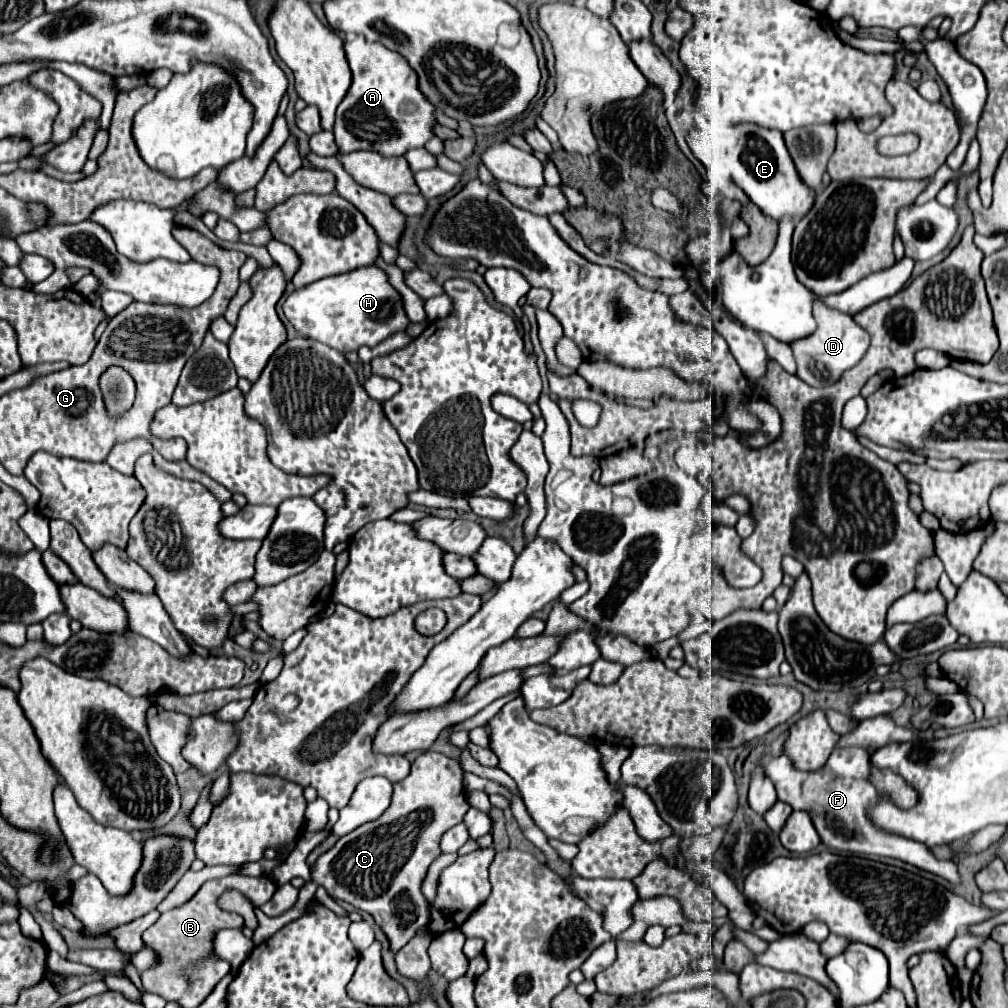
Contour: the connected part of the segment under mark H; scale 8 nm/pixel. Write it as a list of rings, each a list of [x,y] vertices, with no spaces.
[[[376,264],[340,276],[328,276],[294,290],[284,302],[284,314],[302,336],[318,340],[340,354],[356,352],[360,346],[376,346],[410,324],[400,292]]]

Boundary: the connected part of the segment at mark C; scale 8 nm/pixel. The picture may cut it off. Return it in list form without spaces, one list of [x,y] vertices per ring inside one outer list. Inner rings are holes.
[[[428,750],[414,760],[410,774],[394,784],[392,802],[378,820],[368,822],[362,828],[342,836],[334,848],[318,856],[318,860],[314,862],[314,870],[310,870],[312,878],[300,888],[300,892],[308,892],[312,898],[316,888],[322,886],[332,898],[348,902],[354,908],[372,914],[376,924],[386,932],[392,952],[398,952],[408,940],[414,938],[420,926],[426,926],[430,922],[430,902],[422,894],[422,882],[428,874],[430,864],[442,854],[440,850],[442,834],[452,826],[460,824],[468,808],[470,804],[466,800],[466,792],[462,786],[460,764],[444,754]]]

